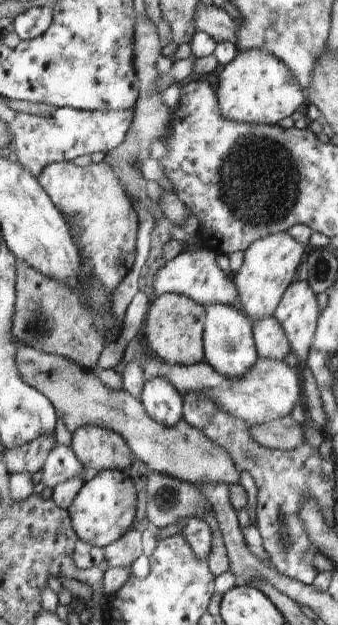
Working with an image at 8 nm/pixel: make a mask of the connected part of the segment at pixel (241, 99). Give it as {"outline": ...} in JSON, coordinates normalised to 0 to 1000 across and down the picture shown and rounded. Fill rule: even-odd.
{"outline":[[[766,77],[707,80],[695,94],[683,101],[663,104],[660,114],[648,120],[639,150],[654,184],[666,190],[719,198],[814,200],[831,190],[867,184],[873,178],[896,176],[908,163],[905,150],[882,134],[870,117],[828,94]]]}

